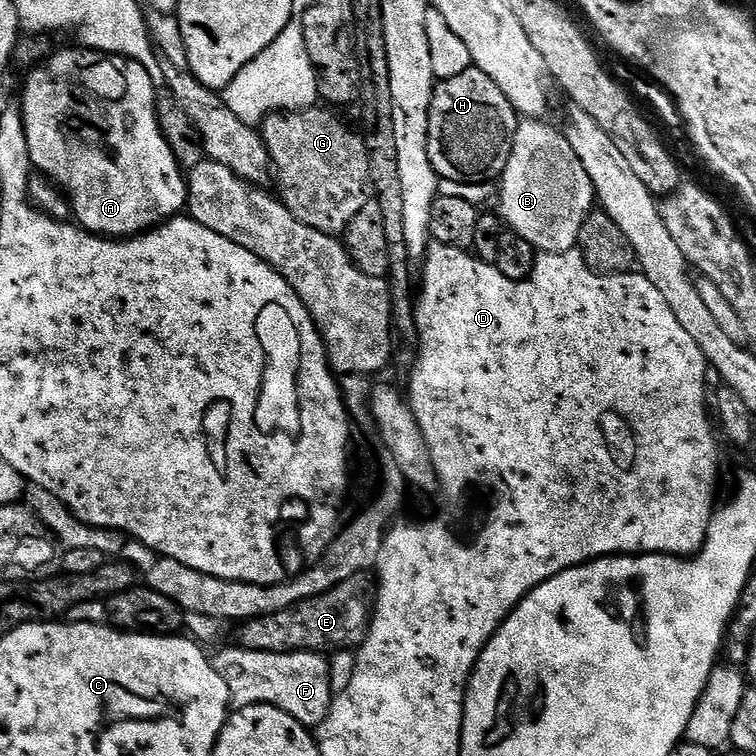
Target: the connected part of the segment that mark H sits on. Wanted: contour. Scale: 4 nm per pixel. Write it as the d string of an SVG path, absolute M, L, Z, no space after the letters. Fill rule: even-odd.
M475 66L462 70L454 78L437 83L432 91L432 105L428 111L428 153L437 177L441 181L453 180L456 184L480 184L483 180L495 181L504 175L506 162L514 142L518 123L516 107L498 90L498 82Z

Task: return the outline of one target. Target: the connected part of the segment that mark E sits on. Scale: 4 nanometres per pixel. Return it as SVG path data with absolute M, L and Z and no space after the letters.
M359 572L338 582L326 594L306 598L278 614L266 614L239 625L235 643L255 652L318 652L331 654L359 649L372 622L377 581L368 572Z

